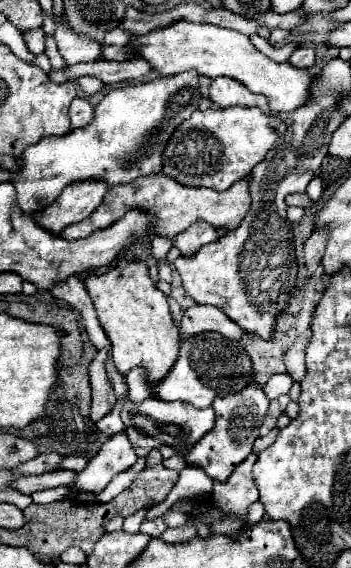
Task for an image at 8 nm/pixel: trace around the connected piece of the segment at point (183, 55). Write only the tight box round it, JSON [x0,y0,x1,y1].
[132,20,314,114]

